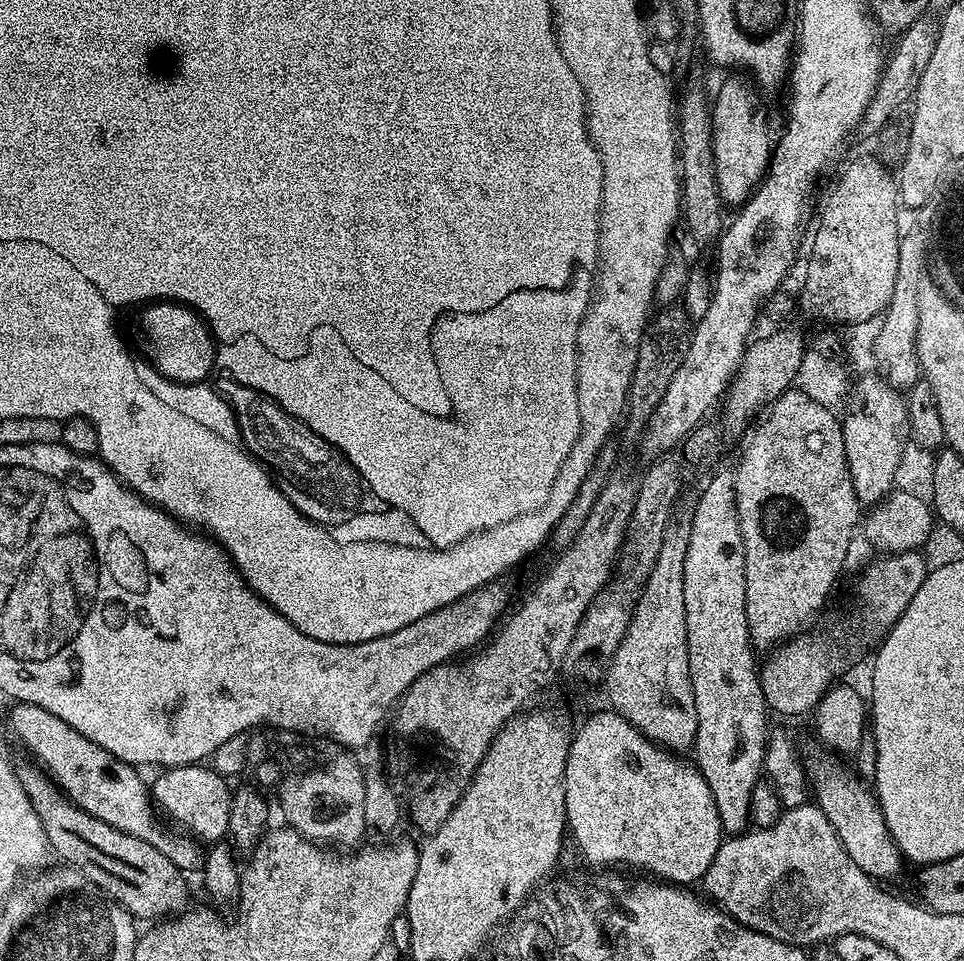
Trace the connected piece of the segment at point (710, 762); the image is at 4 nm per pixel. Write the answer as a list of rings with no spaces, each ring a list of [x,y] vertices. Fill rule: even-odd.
[[[705,727],[695,732],[694,762],[714,795],[719,820],[727,835],[739,835],[749,825],[752,790],[763,771],[768,732],[767,727]]]

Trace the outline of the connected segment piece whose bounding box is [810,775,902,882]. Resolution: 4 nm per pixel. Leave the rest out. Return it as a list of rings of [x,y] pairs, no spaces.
[[[859,775],[855,778],[834,778],[830,784],[810,784],[814,793],[814,802],[830,818],[830,826],[838,834],[846,854],[854,858],[854,863],[861,868],[867,876],[871,876],[877,882],[886,882],[891,876],[900,872],[900,860],[902,853],[890,830],[884,821],[884,815],[880,809],[880,802],[875,795],[863,784]]]

